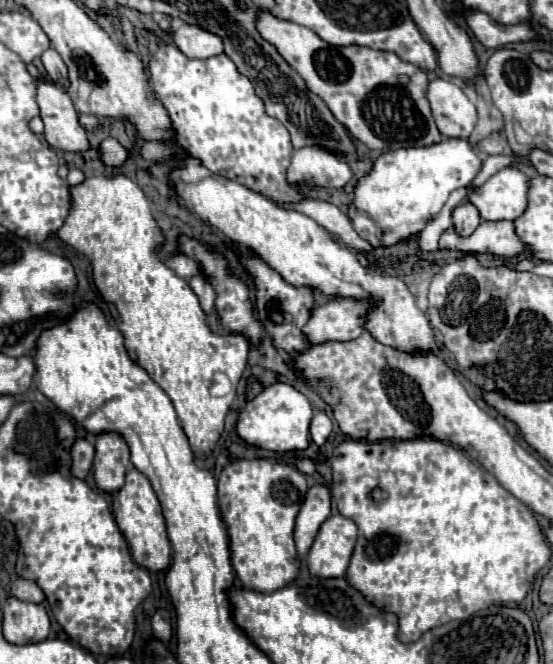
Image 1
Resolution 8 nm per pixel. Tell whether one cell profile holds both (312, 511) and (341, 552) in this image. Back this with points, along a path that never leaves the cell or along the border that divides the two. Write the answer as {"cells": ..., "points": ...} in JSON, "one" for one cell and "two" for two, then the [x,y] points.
{"cells":"two","points":[[305,558],[313,545],[321,524],[334,513]]}

